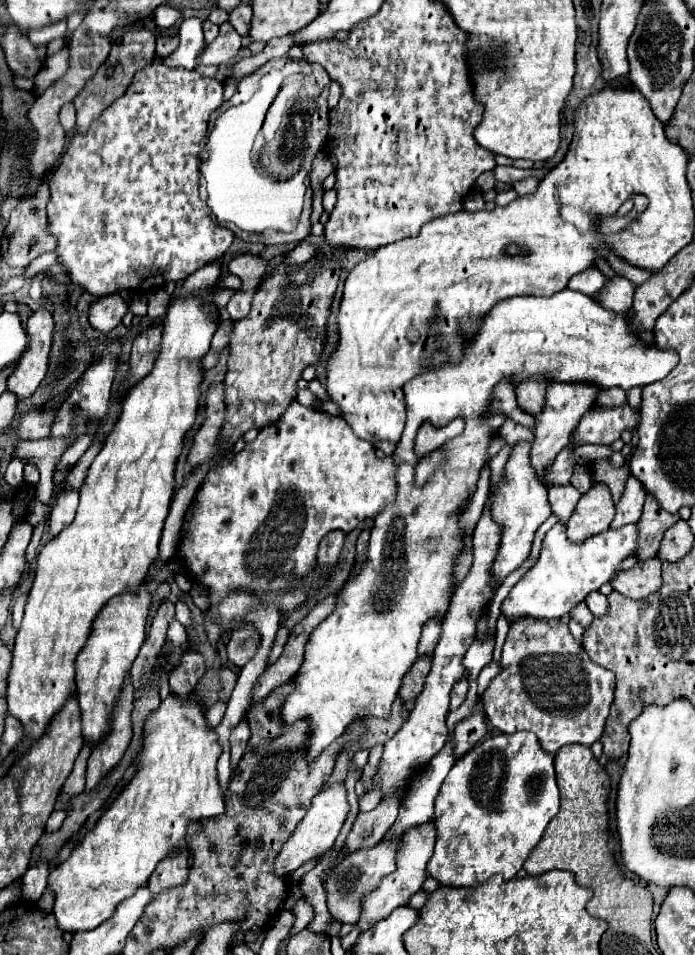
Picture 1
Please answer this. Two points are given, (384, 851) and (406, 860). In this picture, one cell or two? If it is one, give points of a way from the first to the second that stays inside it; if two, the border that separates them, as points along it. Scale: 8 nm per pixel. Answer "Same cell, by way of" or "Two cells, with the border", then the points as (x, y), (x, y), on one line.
Two cells, with the border (357, 925), (361, 915), (362, 899), (370, 891), (377, 888), (385, 876), (395, 872), (396, 855), (401, 849), (404, 833)

